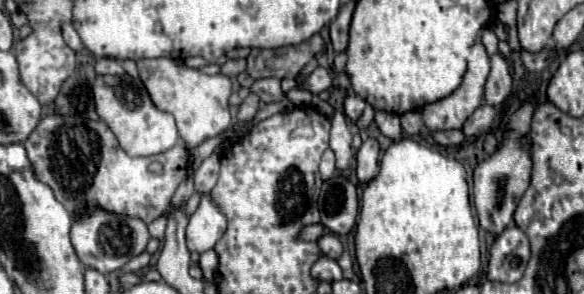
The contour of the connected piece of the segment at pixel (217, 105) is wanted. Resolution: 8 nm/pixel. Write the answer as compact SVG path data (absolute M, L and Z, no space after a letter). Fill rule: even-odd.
M171 58L139 60L137 68L153 104L163 112L173 114L177 122L179 138L187 150L195 150L205 140L233 126L231 112L229 112L231 80L227 76L219 76L219 74L209 76L193 68L177 66Z

